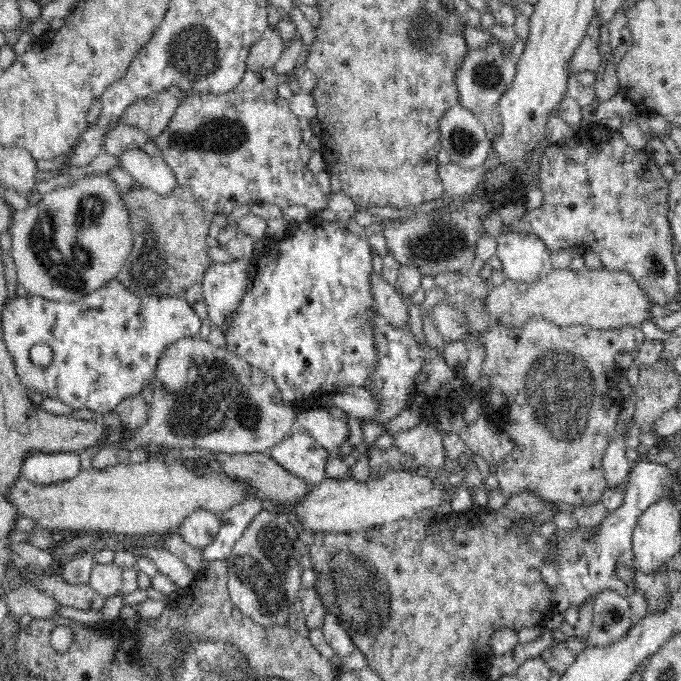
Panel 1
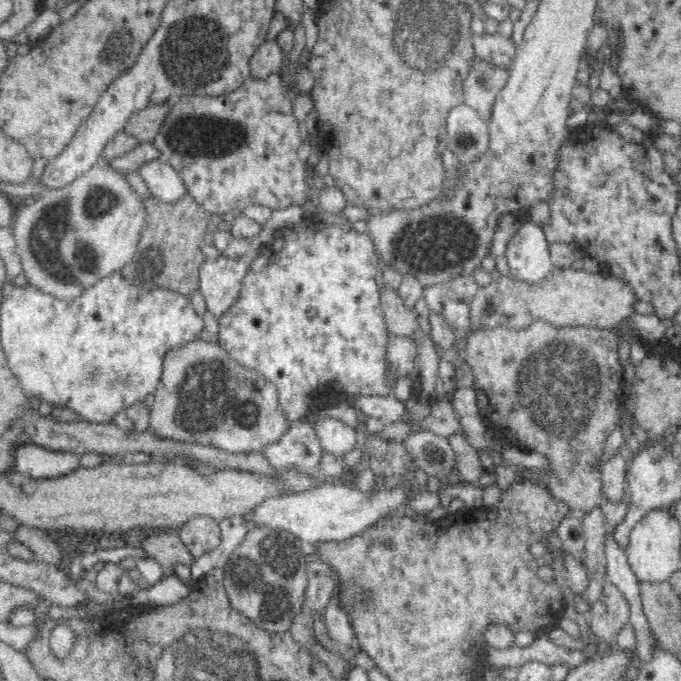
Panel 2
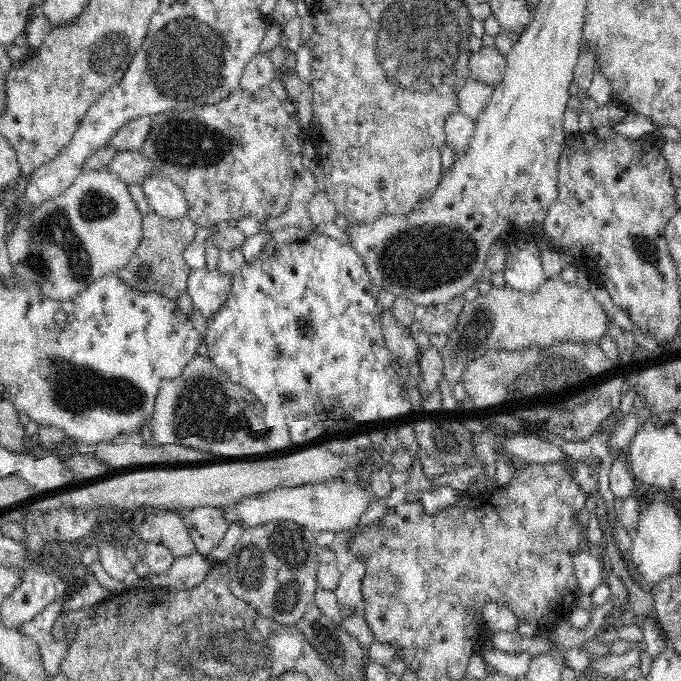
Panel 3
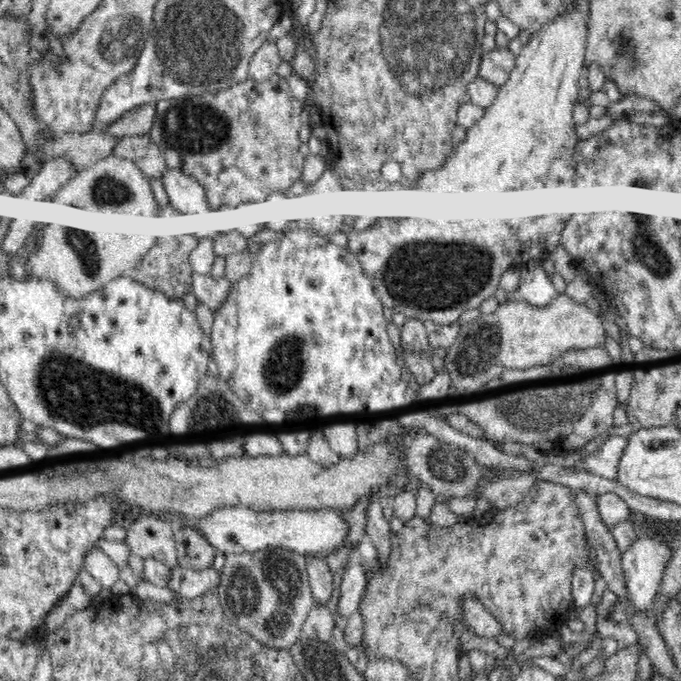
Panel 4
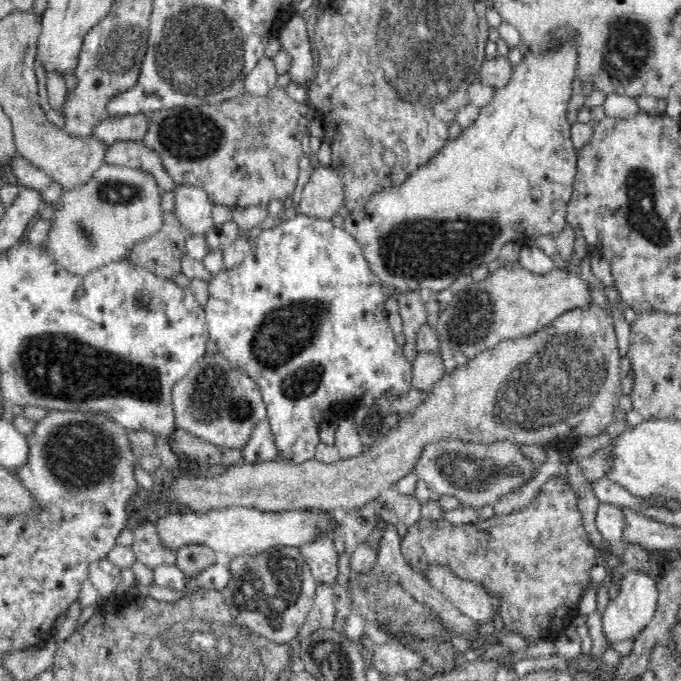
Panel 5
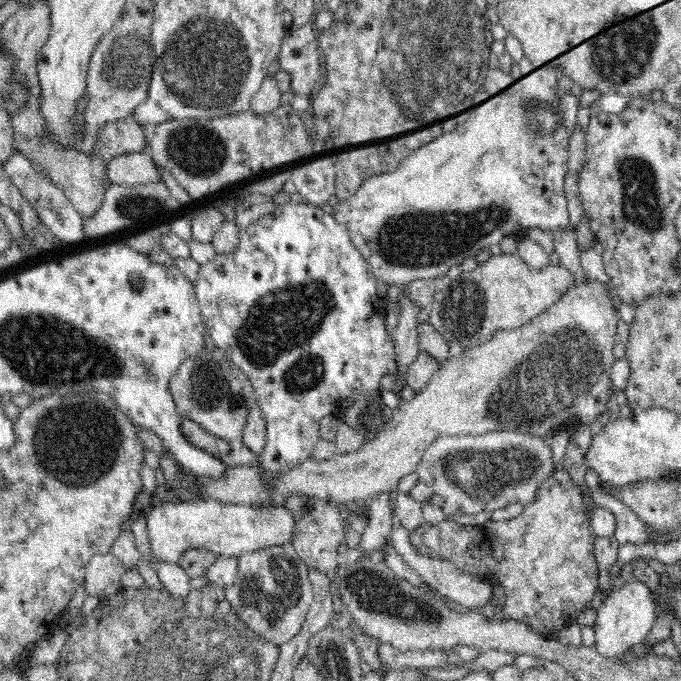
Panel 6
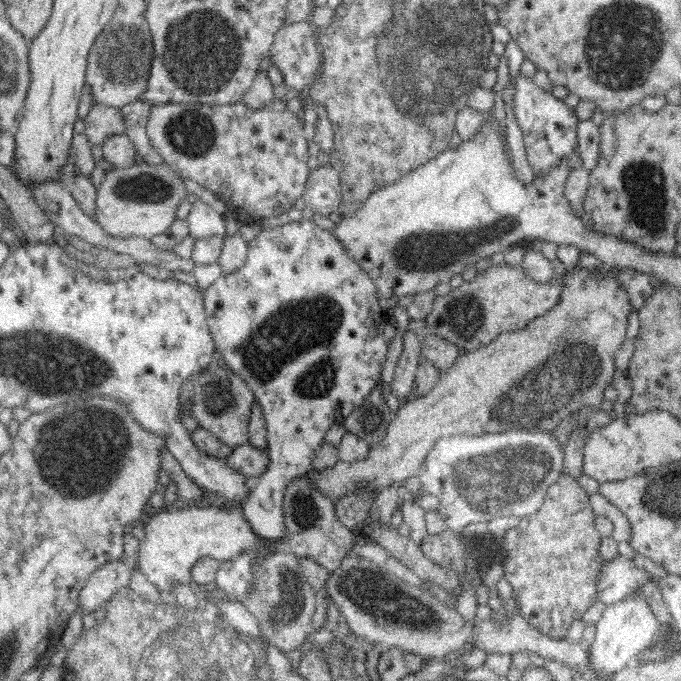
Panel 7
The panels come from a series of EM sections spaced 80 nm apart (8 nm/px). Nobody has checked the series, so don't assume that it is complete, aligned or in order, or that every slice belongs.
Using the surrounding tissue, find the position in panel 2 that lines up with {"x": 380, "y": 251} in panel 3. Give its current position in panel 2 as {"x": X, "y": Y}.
{"x": 387, "y": 238}

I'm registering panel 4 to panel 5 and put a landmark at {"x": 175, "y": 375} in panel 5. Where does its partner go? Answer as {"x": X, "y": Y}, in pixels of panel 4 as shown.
{"x": 178, "y": 404}

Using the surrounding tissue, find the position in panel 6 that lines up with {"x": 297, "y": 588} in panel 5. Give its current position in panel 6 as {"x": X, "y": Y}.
{"x": 295, "y": 584}

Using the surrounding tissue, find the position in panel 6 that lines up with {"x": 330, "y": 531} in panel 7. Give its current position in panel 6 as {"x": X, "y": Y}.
{"x": 328, "y": 527}

